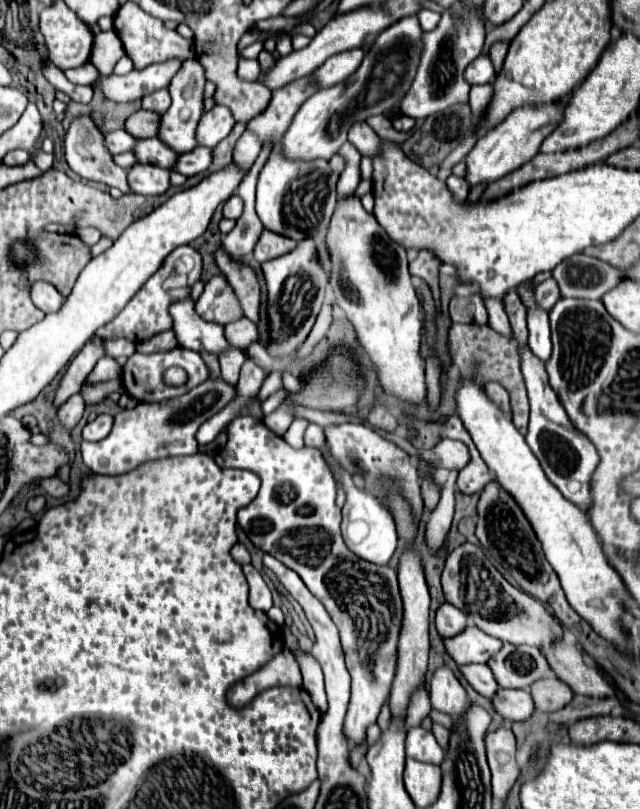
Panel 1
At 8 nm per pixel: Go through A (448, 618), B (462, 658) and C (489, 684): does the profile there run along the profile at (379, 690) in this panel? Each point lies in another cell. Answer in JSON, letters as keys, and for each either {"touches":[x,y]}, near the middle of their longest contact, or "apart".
{"A":"apart","B":"apart","C":"apart"}

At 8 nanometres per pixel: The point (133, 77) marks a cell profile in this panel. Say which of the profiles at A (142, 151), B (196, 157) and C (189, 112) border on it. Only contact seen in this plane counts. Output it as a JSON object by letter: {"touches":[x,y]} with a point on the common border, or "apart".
{"A":"apart","B":"apart","C":{"touches":[174,74]}}

